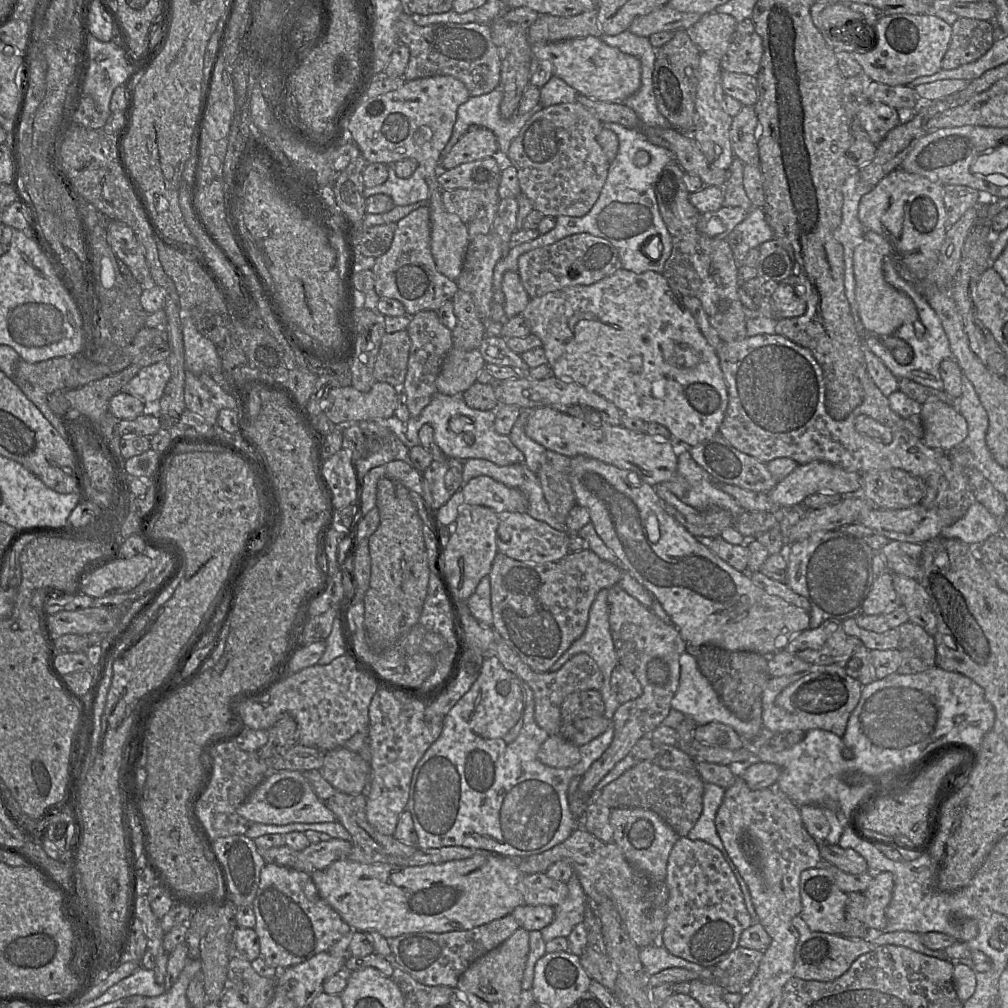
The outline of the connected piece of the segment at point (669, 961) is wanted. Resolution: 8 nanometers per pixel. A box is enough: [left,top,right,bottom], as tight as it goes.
[639,944,707,976]

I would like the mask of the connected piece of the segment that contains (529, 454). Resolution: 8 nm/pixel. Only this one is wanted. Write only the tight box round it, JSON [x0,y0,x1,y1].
[509,410,547,474]

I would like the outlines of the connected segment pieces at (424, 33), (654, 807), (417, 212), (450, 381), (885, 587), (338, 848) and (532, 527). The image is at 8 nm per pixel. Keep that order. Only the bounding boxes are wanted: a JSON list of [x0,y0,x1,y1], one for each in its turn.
[[396,10,501,96],[593,761,704,837],[372,206,459,316],[436,347,486,395],[862,571,901,615],[292,838,352,874],[497,511,570,562]]

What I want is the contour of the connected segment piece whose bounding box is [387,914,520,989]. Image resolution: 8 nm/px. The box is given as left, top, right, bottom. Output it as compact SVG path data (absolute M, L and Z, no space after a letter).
M509 914L465 931L405 933L387 939L390 960L421 984L456 989L459 977L474 961L501 945L519 927L519 923Z

